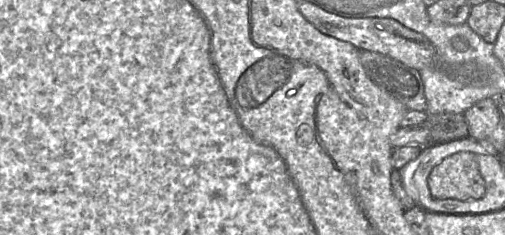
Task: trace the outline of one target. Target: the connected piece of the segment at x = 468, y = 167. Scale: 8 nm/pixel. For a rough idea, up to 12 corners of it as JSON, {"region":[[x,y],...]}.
{"region":[[455,153],[428,176],[437,199],[474,201],[485,182],[473,153]]}

